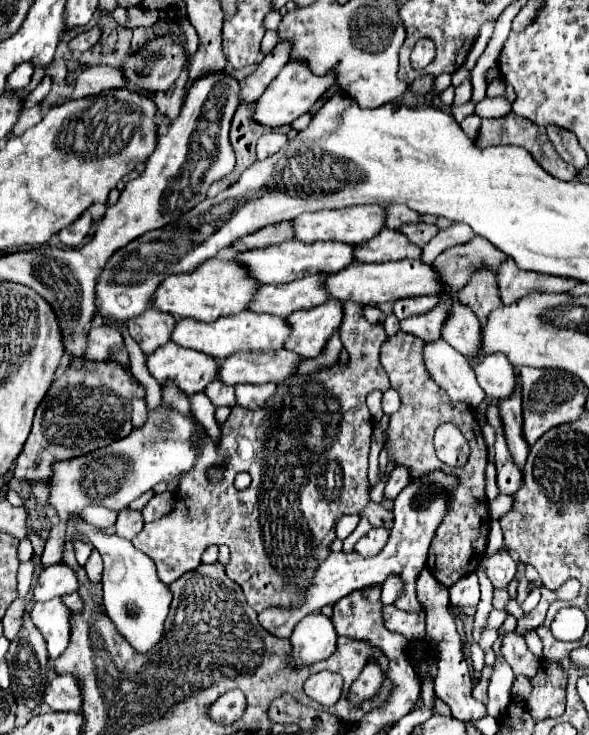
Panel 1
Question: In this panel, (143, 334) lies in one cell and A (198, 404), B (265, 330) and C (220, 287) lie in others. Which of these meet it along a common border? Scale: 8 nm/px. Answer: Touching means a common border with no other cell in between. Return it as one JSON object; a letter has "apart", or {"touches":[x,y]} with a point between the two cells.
{"A":"apart","B":{"touches":[172,329]},"C":{"touches":[163,311]}}

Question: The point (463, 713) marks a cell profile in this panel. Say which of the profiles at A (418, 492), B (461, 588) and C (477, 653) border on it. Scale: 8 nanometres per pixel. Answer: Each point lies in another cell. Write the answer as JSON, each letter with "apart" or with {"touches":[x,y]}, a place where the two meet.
{"A":{"touches":[415,586]},"B":{"touches":[449,597]},"C":{"touches":[471,674]}}

